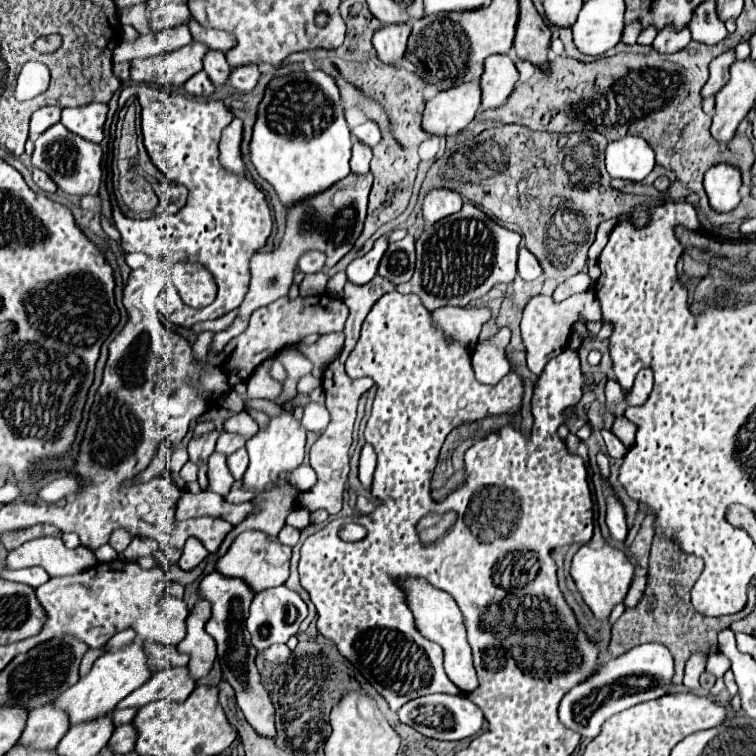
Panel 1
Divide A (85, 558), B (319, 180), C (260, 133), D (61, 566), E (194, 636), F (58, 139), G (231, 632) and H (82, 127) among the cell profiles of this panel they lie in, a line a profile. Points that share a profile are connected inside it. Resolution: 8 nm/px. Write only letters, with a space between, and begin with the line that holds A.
A D
B C
E
F
G
H

